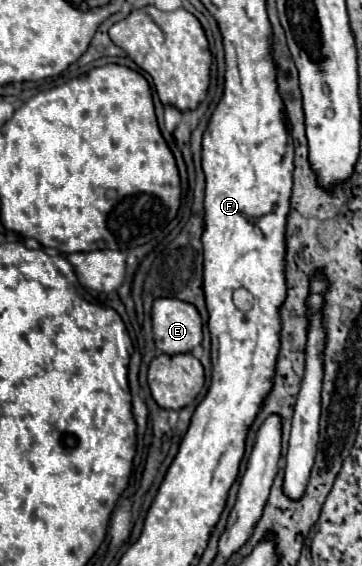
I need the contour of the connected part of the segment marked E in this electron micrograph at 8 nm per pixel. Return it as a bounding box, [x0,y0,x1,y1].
[153,298,203,354]

